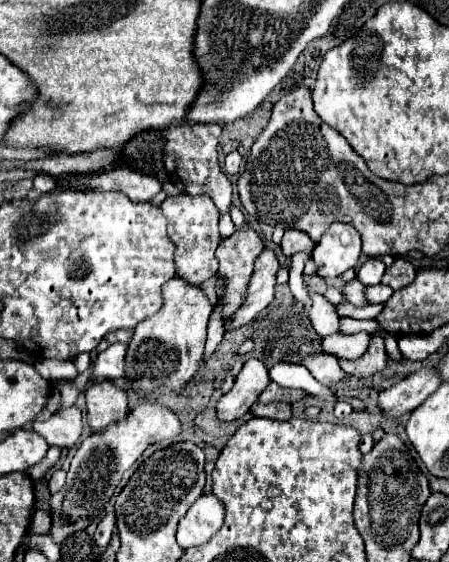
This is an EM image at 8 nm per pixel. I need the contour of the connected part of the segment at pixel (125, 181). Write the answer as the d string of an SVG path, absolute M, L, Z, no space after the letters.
M116 169L102 173L92 179L78 179L76 187L80 189L100 189L100 191L120 191L126 193L130 201L142 203L150 201L156 193L162 191L162 185L158 179L134 173L130 169Z

